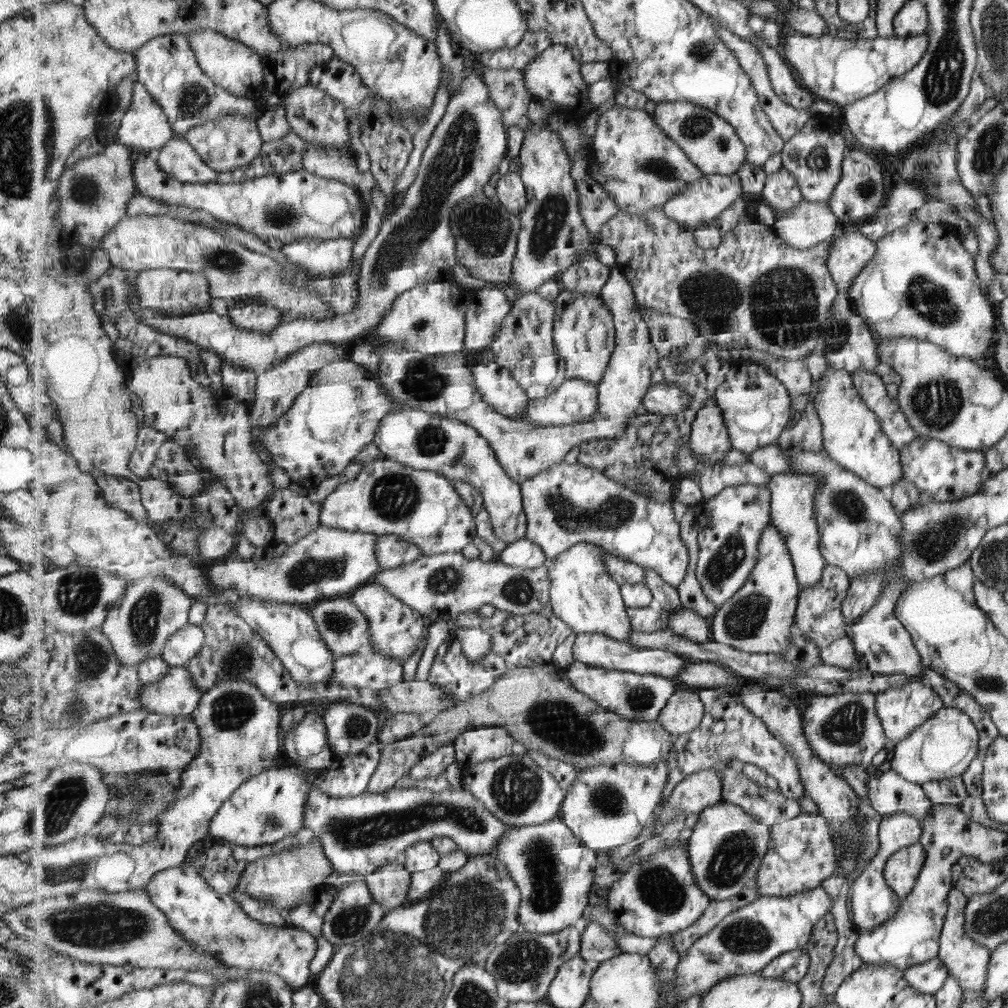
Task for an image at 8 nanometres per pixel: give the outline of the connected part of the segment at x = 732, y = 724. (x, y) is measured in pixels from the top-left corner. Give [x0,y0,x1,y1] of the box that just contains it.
[663,688,807,801]

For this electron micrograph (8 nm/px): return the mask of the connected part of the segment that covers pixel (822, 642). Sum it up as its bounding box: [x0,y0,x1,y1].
[796,564,852,649]

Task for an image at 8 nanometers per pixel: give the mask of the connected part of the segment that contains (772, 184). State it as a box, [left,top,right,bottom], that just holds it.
[762,168,804,212]

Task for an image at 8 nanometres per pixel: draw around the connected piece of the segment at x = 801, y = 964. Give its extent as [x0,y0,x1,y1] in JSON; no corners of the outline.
[761,949,811,983]

